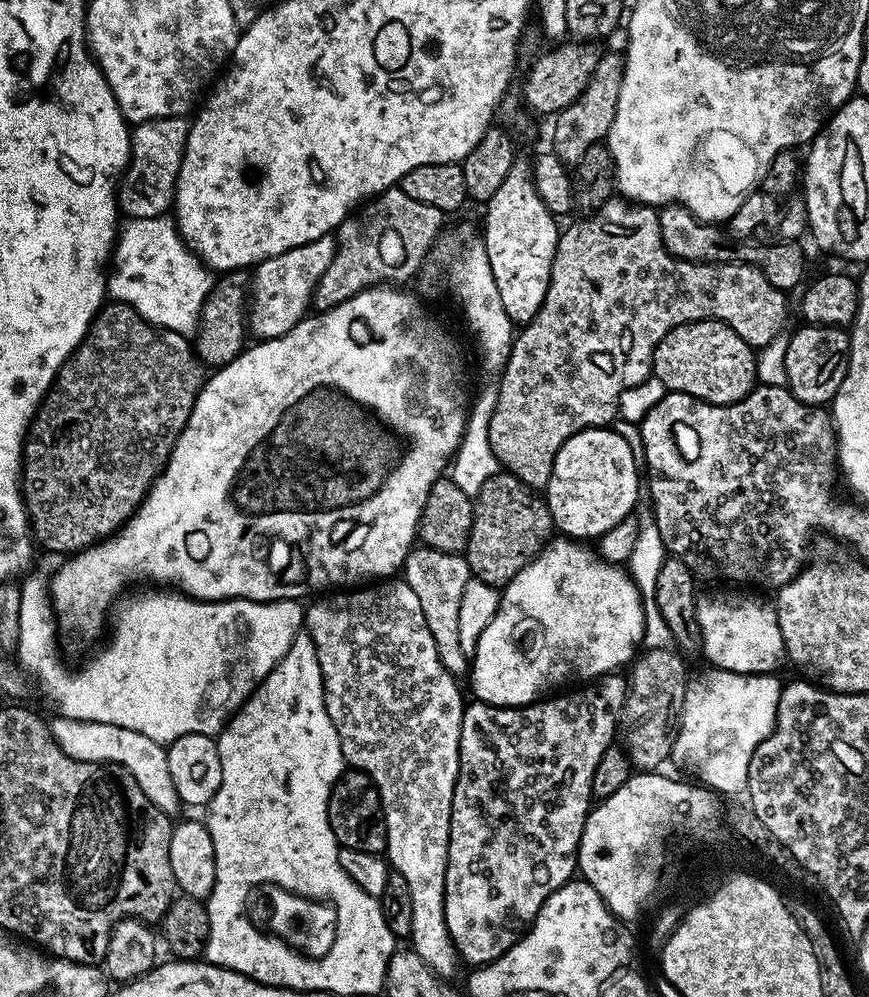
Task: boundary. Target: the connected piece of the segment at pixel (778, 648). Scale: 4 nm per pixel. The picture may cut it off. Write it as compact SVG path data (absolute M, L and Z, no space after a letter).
M728 590L732 592L712 592L709 596L701 595L696 601L696 621L700 627L700 646L702 649L702 656L709 660L709 665L721 668L727 672L747 672L749 674L772 674L777 670L776 667L780 664L780 659L785 659L786 653L784 651L784 643L782 642L782 630L778 626L778 618L776 617L775 607L771 603L768 604L764 600L759 600L756 596L747 596L747 591L744 590Z

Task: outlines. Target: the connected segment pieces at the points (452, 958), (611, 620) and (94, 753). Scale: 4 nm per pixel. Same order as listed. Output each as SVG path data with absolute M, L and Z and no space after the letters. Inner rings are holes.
M388 578L383 582L373 583L371 586L357 587L355 590L336 590L331 594L321 595L319 598L313 599L312 602L312 605L310 603L307 605L304 614L304 628L310 634L310 638L314 642L314 650L318 654L318 666L322 670L322 678L324 679L324 705L338 730L338 738L345 761L351 767L370 774L370 778L378 786L386 814L386 830L388 831L386 860L395 872L402 874L402 878L406 878L406 883L410 885L410 895L414 901L414 926L410 937L411 951L417 952L422 958L422 962L426 962L426 966L430 966L437 976L452 978L448 976L455 974L458 957L456 947L446 926L444 887L446 886L446 866L448 865L452 799L460 769L460 727L464 717L466 699L464 700L459 686L456 685L459 684L457 677L448 672L446 666L442 666L442 662L438 658L438 646L434 646L434 634L430 634L430 626L426 626L426 618L422 615L422 605L418 603L418 597L415 596L414 590L410 590L410 586L404 579Z
M553 538L548 541L539 554L536 555L510 583L505 584L500 598L500 608L490 618L490 626L482 630L482 638L478 638L478 646L470 656L470 677L472 676L472 692L477 701L482 704L494 704L497 708L522 708L525 704L537 703L541 698L555 693L559 684L576 682L591 682L601 676L606 676L620 670L620 667L631 665L644 638L644 600L638 586L619 564L610 564L595 551L592 552L587 543L577 542L571 538Z
M57 715L56 721L50 724L53 740L70 758L82 762L98 762L99 764L117 764L132 775L142 786L142 794L158 806L158 810L175 814L182 808L180 795L174 790L174 782L168 769L168 749L165 745L146 738L146 734L138 734L138 730L126 730L122 726L110 726L102 722L82 722L74 718Z

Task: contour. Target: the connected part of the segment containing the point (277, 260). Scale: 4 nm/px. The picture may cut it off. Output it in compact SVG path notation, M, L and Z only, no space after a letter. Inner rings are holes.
M329 234L322 238L314 238L314 242L294 246L286 250L286 254L278 254L274 258L255 265L254 275L250 280L247 327L251 335L252 332L256 335L257 341L273 340L279 336L285 336L297 322L304 319L312 304L314 290L322 274L326 274L326 266L334 262L335 249L336 237Z

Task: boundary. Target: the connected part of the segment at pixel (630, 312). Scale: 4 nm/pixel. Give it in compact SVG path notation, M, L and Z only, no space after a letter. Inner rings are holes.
M613 198L600 207L598 214L591 218L580 218L577 224L572 224L561 231L560 241L556 243L554 262L550 270L550 282L546 290L546 298L534 314L529 324L523 325L515 333L512 341L512 349L508 352L508 361L504 363L502 375L499 377L498 391L496 393L496 405L494 414L488 423L488 437L490 438L490 450L494 450L496 463L505 472L517 476L527 488L533 490L547 489L550 482L550 474L554 466L554 458L558 450L571 436L578 434L584 428L603 428L613 423L618 416L618 409L622 403L624 388L631 390L640 387L643 380L652 375L652 359L656 344L662 342L664 335L683 324L693 324L695 320L720 320L726 326L734 329L753 350L765 348L774 338L778 338L784 331L784 323L788 320L788 304L785 293L780 292L756 268L748 264L691 264L685 260L679 260L666 250L660 233L660 218L655 207L646 204L631 204L623 198Z

